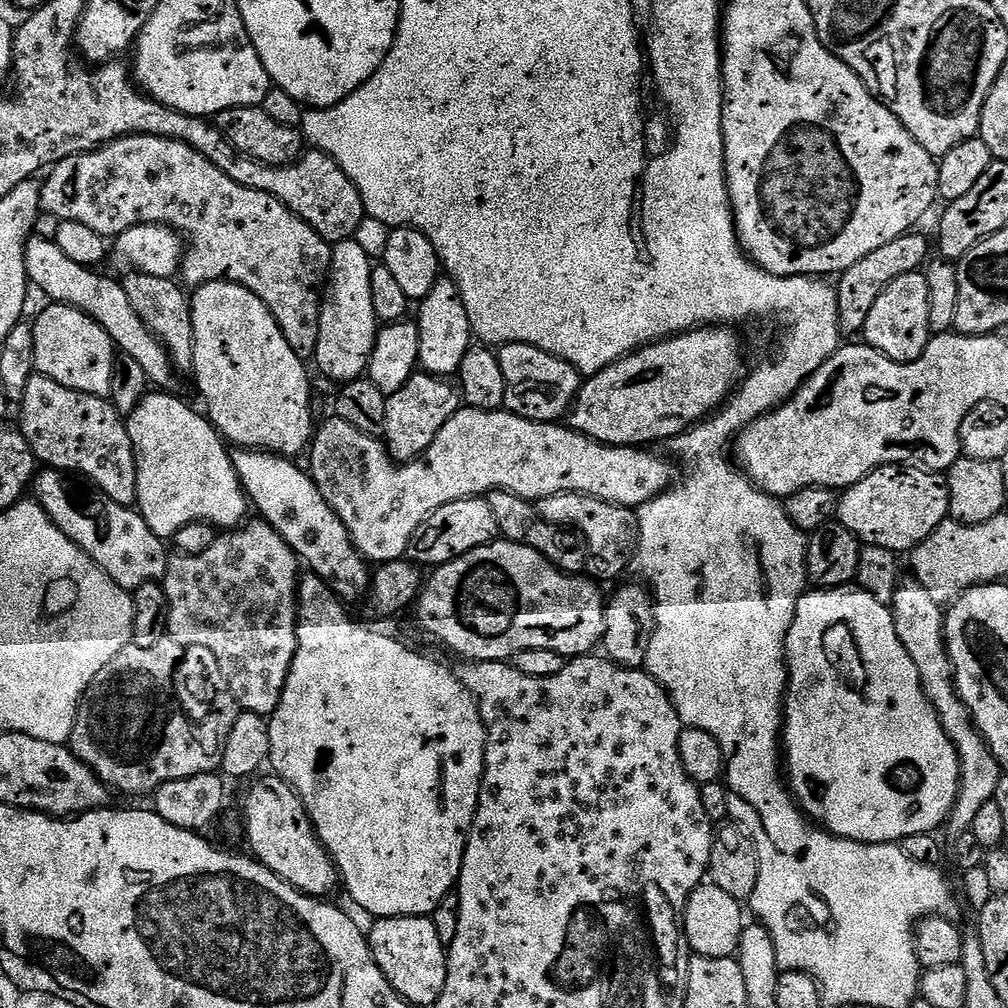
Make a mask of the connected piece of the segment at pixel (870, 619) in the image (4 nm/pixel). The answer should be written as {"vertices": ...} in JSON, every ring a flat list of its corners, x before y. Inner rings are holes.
{"vertices":[[859,586,805,591,790,626,786,659,788,690,784,706,782,748,786,753,786,780,801,809,815,823,827,828,833,836,857,840,863,844,895,844,910,835,935,833,939,824,940,827,947,825,948,816,952,813,952,807,960,793,960,756,956,753,954,742,948,737,934,706,928,700,928,695,924,693,918,666,914,666,914,658,910,658,906,646,902,644,902,638,898,638,891,607,878,602,874,594,865,592]]}

